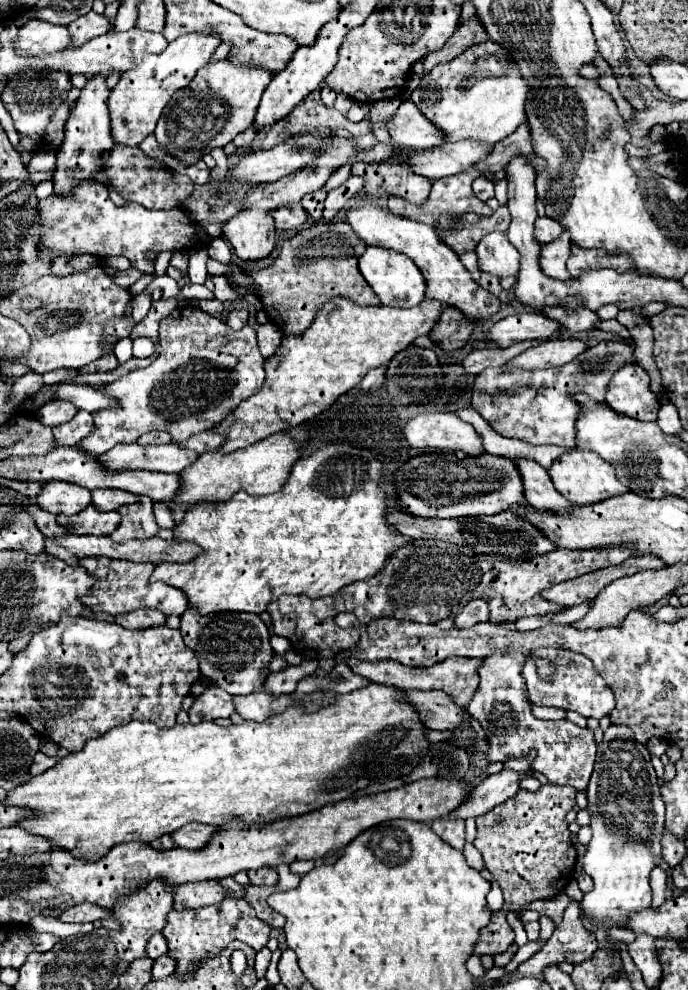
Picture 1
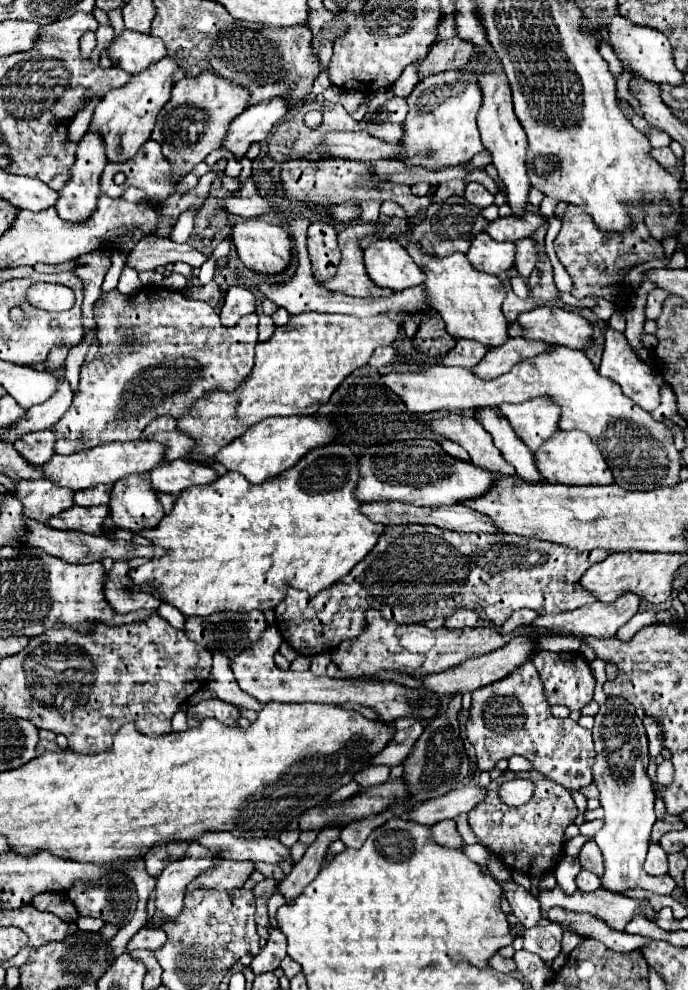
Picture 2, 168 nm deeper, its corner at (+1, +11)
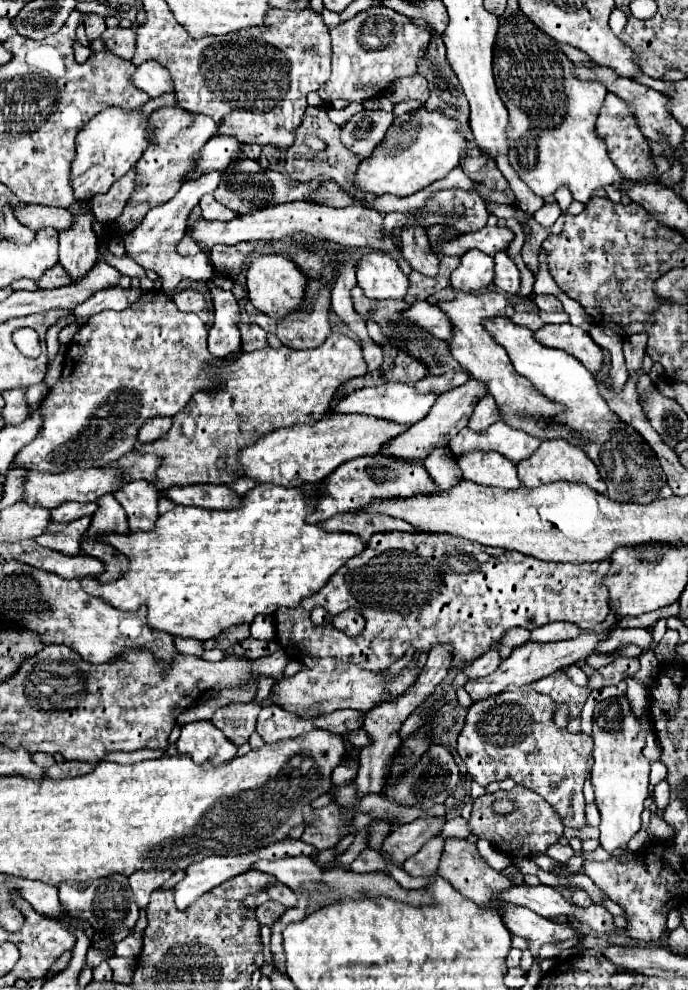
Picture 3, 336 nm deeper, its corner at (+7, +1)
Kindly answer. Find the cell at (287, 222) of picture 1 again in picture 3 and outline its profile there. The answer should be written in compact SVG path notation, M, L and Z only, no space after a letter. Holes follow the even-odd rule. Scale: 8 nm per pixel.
M207 194L205 198L201 198L199 208L201 208L201 214L203 214L205 220L231 220L231 218L237 216L235 212L231 212L229 208L225 208L223 204L219 204L213 198L213 194Z

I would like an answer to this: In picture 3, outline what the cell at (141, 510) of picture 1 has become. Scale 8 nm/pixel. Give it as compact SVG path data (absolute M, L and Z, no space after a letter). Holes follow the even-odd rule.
M137 480L121 486L113 494L117 502L125 508L127 518L129 518L129 530L153 530L155 522L159 518L157 512L157 500L159 492L151 482Z

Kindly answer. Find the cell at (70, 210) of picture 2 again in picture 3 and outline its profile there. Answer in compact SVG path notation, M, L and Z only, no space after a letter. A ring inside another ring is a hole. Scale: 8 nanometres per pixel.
M85 212L75 216L69 230L59 232L59 264L67 270L73 282L93 270L99 258L99 242L91 224L91 212Z

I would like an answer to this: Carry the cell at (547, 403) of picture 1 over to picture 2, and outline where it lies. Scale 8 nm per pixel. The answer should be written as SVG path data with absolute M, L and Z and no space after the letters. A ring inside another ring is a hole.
M549 396L519 404L499 404L501 416L509 420L515 434L535 452L545 440L559 430L559 404Z

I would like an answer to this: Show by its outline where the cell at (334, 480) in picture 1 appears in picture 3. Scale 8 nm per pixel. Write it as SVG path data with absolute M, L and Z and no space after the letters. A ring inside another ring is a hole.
M323 482L291 488L259 484L243 496L241 506L235 510L175 506L161 514L149 532L105 534L101 542L127 556L129 568L115 582L101 584L95 578L81 578L81 586L87 594L99 596L119 610L139 610L145 606L151 630L201 642L215 638L229 626L251 624L257 614L273 614L281 606L293 608L309 594L315 594L349 558L365 548L355 534L327 534L319 526L305 522L319 502L319 490L323 490Z

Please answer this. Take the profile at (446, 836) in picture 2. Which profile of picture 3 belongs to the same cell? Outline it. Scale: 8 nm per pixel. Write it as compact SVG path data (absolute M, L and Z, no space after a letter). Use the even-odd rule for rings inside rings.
M435 836L435 838L431 838L417 854L413 854L411 858L407 858L401 868L403 868L409 876L429 878L429 876L433 876L433 874L437 872L441 852L443 852L443 838L441 838L441 836Z

